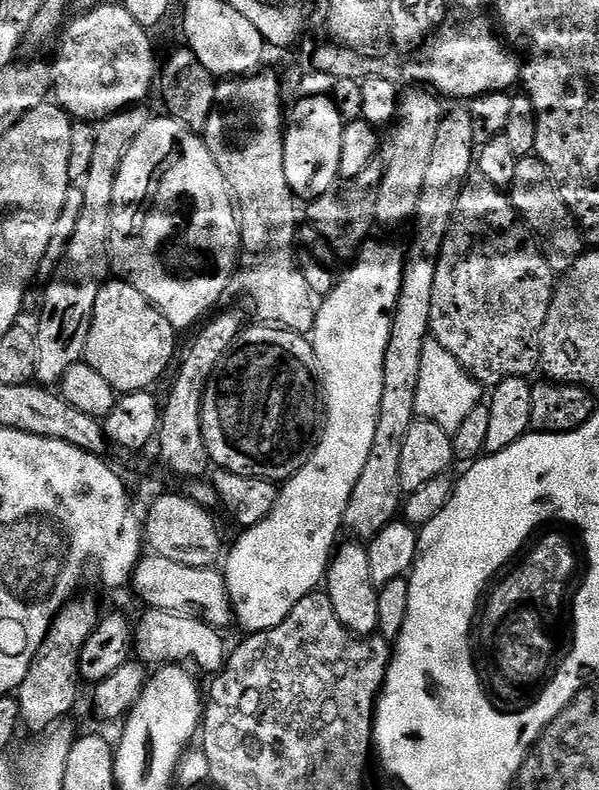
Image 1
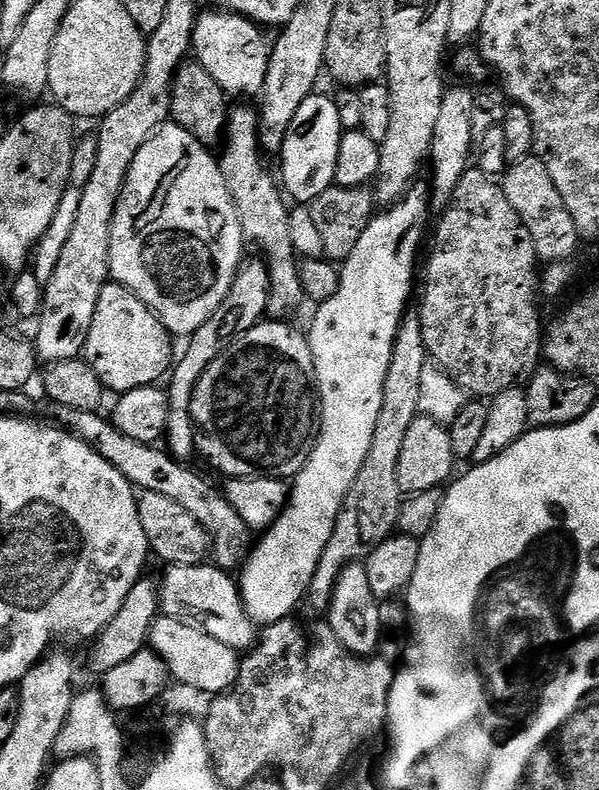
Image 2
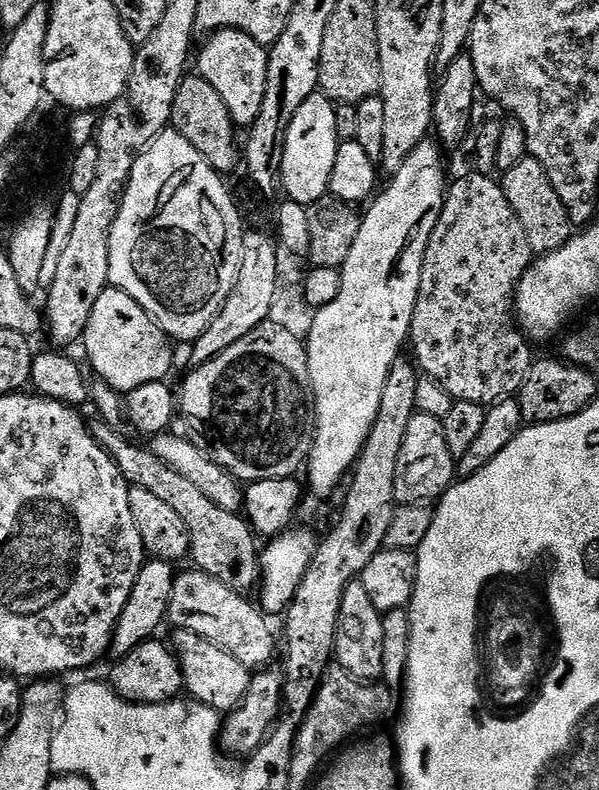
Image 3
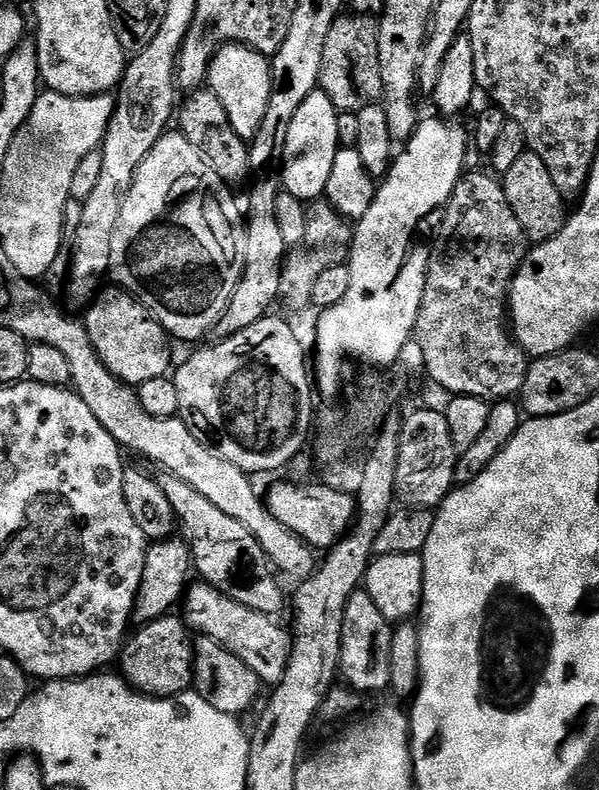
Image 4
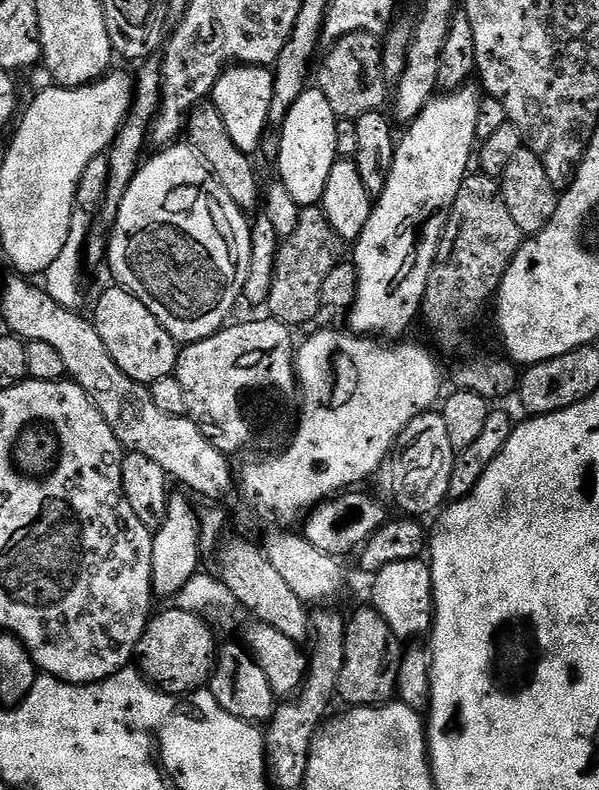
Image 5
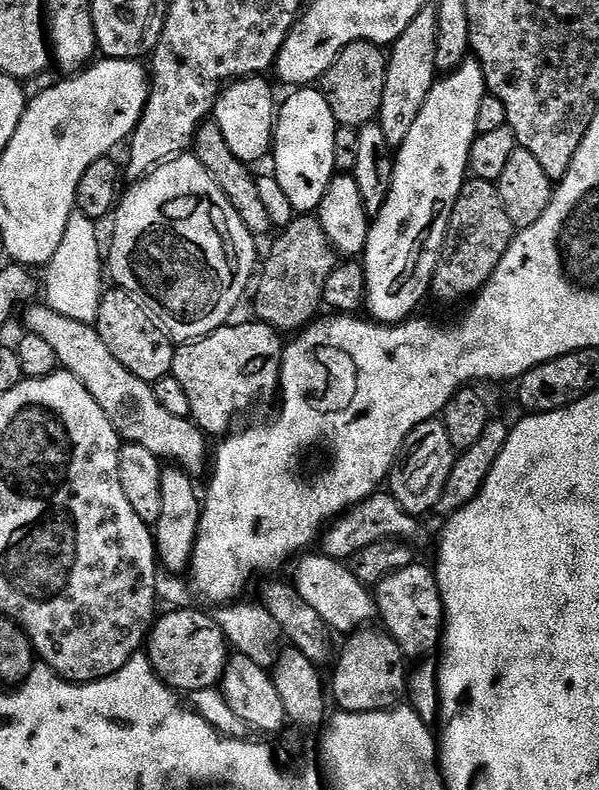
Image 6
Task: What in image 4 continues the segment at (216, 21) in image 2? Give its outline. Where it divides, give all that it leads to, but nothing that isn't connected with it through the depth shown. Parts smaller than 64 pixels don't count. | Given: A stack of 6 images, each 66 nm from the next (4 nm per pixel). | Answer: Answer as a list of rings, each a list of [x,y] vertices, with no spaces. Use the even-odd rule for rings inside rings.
[[[223,44],[210,62],[206,84],[218,102],[222,102],[234,134],[243,140],[252,141],[258,134],[258,126],[262,126],[262,118],[266,118],[266,106],[270,106],[271,59],[244,44]]]

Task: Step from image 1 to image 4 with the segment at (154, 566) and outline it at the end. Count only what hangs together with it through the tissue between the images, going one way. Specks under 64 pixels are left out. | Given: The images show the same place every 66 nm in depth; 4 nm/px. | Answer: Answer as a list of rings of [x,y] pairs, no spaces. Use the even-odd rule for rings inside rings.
[[[205,582],[193,583],[185,591],[182,599],[182,619],[193,633],[208,636],[218,642],[230,654],[234,654],[260,680],[261,685],[275,686],[286,674],[286,666],[292,653],[292,637],[289,629],[279,624],[279,619],[266,613],[259,613],[242,602],[220,591],[214,585]]]

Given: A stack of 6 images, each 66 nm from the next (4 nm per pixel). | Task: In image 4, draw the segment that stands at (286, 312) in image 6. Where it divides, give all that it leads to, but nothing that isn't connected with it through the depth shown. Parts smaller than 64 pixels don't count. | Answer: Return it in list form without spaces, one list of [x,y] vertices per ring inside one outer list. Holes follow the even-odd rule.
[[[327,199],[313,200],[307,205],[306,238],[302,246],[291,249],[284,257],[284,269],[280,279],[279,303],[288,308],[312,308],[314,282],[330,266],[347,264],[352,254],[353,225]]]

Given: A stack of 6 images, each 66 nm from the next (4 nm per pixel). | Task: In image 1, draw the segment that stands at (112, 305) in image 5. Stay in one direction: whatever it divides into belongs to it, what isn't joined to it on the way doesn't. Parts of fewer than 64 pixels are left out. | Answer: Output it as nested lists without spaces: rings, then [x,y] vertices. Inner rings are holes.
[[[112,278],[98,290],[83,363],[94,366],[118,394],[143,392],[167,370],[176,352],[176,336],[177,329],[134,285]]]

